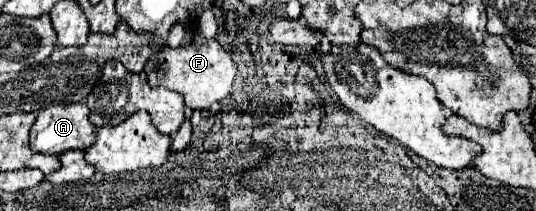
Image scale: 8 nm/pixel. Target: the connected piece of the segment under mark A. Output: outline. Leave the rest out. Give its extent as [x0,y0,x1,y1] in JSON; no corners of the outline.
[30,104,94,156]

